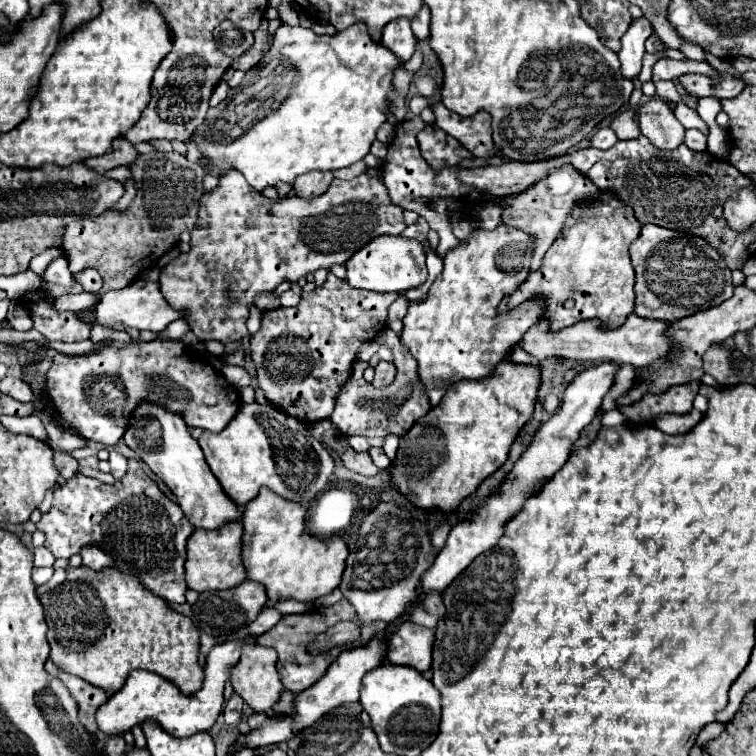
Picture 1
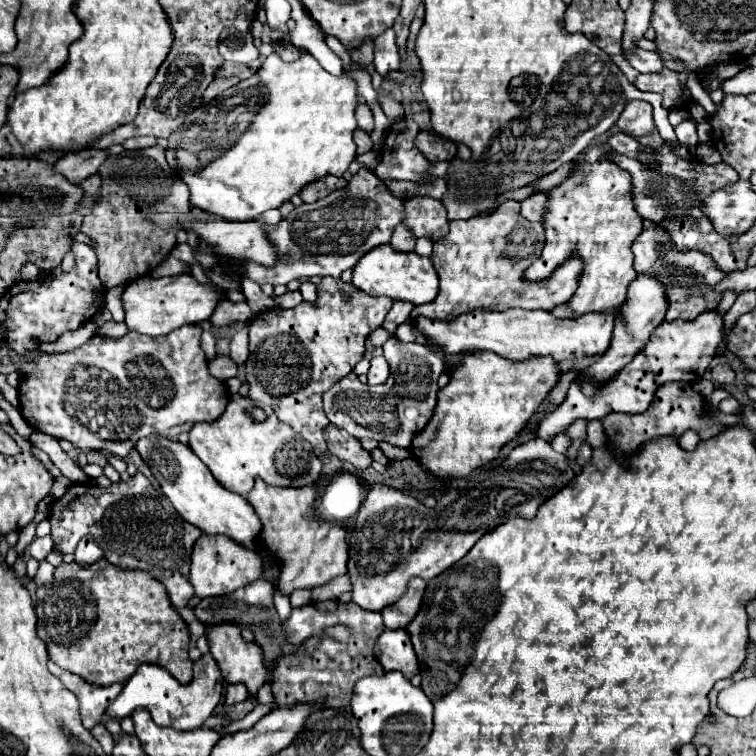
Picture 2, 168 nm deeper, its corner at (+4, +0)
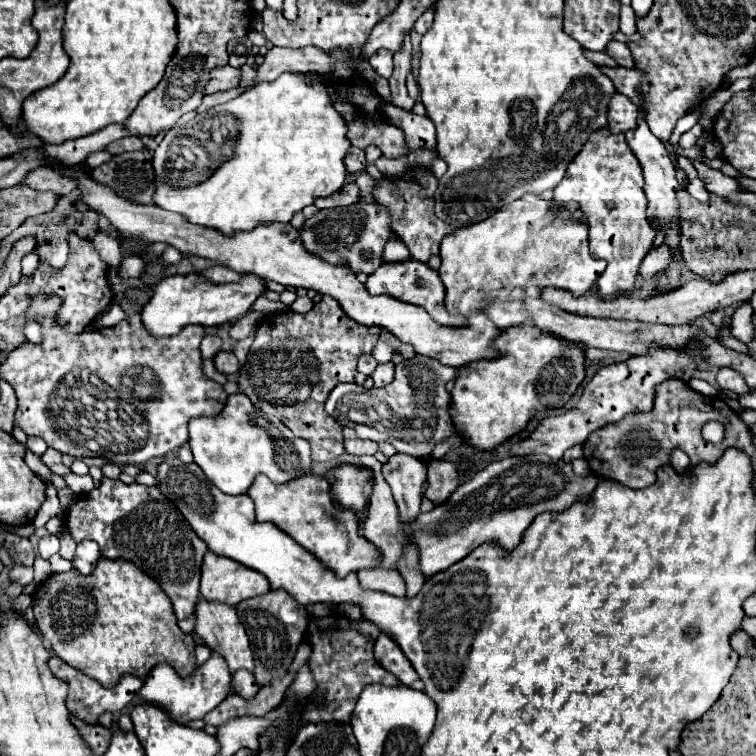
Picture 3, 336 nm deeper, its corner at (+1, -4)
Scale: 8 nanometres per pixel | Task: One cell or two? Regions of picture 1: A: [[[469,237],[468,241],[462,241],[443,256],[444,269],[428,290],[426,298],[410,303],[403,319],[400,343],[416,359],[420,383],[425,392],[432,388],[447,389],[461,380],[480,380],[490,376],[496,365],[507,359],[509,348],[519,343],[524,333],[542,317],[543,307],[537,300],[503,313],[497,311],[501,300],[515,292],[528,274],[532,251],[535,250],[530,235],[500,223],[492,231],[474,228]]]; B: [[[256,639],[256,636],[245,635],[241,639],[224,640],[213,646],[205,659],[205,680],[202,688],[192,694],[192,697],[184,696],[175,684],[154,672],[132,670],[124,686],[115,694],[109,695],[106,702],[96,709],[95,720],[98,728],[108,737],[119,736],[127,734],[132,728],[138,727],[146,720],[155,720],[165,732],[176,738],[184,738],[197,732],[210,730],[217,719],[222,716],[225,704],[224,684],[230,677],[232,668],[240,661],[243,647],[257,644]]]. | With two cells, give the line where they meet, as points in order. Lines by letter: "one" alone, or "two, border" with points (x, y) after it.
A: one
B: one

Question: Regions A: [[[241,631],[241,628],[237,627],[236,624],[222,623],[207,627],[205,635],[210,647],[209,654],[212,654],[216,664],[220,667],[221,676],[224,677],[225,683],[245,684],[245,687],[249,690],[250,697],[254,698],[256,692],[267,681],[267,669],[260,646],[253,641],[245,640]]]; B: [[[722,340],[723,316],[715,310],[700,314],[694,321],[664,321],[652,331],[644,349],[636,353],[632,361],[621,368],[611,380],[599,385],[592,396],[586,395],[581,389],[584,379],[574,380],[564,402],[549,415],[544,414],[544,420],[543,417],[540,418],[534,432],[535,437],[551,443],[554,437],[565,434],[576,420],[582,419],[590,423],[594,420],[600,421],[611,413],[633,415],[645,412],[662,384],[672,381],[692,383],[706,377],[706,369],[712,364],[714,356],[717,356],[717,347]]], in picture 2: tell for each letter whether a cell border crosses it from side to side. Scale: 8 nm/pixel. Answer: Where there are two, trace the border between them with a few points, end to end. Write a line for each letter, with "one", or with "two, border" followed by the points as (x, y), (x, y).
A: one
B: one

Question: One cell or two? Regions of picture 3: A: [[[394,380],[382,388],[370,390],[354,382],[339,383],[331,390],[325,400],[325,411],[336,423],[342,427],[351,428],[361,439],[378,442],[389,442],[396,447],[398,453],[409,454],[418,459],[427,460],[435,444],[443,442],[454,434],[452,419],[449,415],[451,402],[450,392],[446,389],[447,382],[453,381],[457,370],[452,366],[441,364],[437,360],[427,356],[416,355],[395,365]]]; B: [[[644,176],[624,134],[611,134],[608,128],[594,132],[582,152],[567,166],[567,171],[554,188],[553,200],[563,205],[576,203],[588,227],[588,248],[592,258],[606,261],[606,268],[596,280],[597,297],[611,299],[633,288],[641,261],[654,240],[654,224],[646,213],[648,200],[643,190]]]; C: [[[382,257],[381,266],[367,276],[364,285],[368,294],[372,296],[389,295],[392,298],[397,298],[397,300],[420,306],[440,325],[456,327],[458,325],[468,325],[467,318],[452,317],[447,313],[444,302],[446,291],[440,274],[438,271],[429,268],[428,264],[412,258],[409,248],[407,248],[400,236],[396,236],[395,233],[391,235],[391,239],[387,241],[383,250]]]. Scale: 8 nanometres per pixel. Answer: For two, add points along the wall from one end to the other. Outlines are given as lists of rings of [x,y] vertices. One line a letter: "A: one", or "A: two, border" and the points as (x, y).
A: one
B: one
C: two, border (411, 258), (400, 261), (383, 261)

